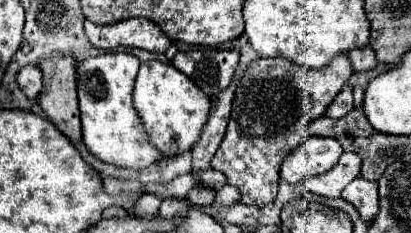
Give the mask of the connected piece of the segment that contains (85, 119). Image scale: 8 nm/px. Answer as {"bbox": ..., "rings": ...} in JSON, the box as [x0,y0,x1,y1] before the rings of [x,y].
{"bbox":[77,52,162,168],"rings":[[[129,52],[99,54],[79,62],[77,66],[77,96],[81,110],[83,142],[99,160],[125,166],[145,168],[161,159],[162,154],[151,146],[131,104],[133,82],[139,72],[139,58]]]}

